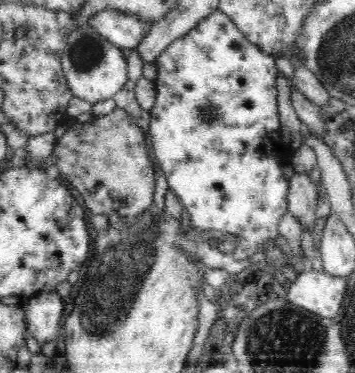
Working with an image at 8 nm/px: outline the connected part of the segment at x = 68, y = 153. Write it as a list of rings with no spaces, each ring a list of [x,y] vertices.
[[[116,107],[111,113],[96,116],[88,123],[76,122],[72,127],[56,139],[54,145],[54,165],[59,173],[69,180],[73,189],[83,199],[88,214],[118,215],[121,219],[137,217],[153,205],[155,193],[155,168],[147,152],[146,133],[139,128],[131,115],[123,108]]]

